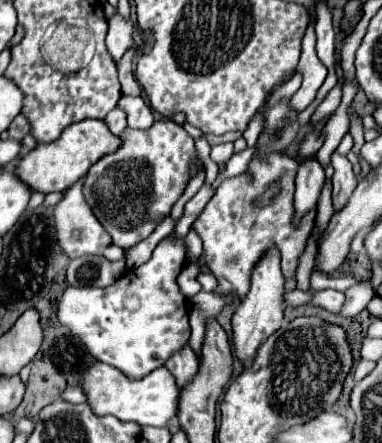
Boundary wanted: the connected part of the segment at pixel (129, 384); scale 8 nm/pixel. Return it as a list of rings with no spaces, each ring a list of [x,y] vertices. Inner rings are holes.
[[[94,363],[78,379],[78,385],[86,393],[86,401],[96,415],[114,415],[120,421],[132,421],[138,425],[164,427],[178,413],[178,391],[172,373],[166,367],[158,367],[150,375],[138,381],[130,381],[126,375],[104,363]]]

